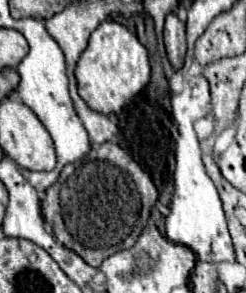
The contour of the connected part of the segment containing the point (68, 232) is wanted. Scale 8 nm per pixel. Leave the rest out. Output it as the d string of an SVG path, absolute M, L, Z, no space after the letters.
M106 141L98 149L92 149L80 161L70 163L62 169L58 181L46 191L46 199L42 201L42 215L46 223L50 223L54 237L64 247L76 251L88 265L100 267L106 257L130 249L138 241L150 217L150 209L156 203L156 197L158 193L150 175L120 145Z

